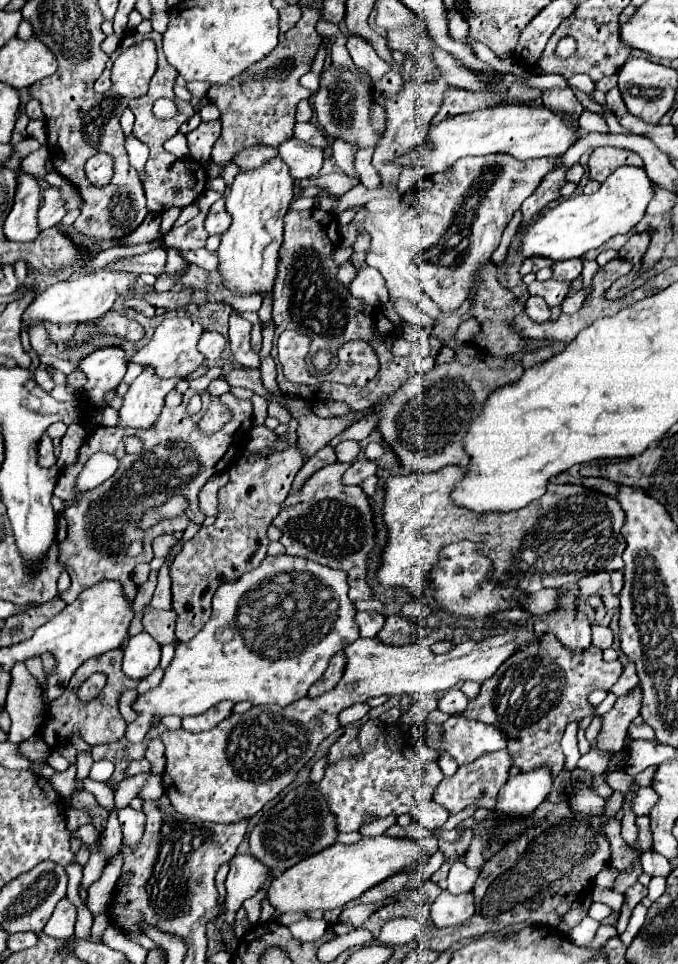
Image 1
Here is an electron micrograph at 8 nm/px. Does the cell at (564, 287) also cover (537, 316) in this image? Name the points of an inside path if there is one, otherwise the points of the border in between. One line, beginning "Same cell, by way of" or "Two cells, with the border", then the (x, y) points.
Two cells, with the border (531, 295), (541, 296), (546, 301), (546, 304), (548, 304), (549, 307), (551, 307)

